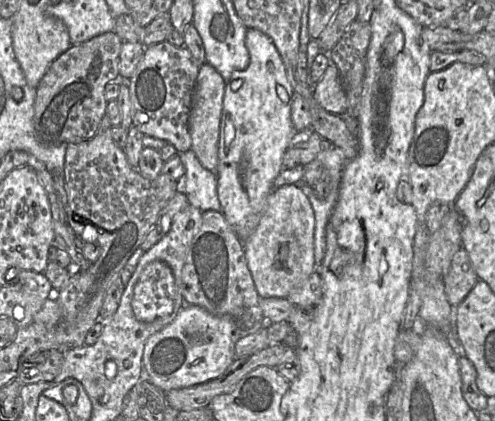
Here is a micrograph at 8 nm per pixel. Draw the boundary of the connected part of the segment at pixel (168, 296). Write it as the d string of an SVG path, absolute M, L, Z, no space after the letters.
M155 260L143 269L134 287L132 309L141 322L169 316L174 310L177 284L171 268Z

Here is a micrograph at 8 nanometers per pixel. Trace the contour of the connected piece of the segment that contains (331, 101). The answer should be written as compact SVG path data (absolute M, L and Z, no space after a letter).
M330 61L321 80L313 86L316 102L327 112L343 115L347 111L347 97L337 66Z

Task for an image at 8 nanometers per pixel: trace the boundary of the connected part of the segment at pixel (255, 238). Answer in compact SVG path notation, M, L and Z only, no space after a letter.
M284 185L269 194L255 231L243 241L248 269L262 298L287 296L315 270L315 217L309 198L296 185Z

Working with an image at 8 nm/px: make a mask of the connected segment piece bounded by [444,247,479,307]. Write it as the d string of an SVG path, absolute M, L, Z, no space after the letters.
M462 247L452 258L444 277L445 292L449 303L457 307L472 290L478 276L467 251Z

